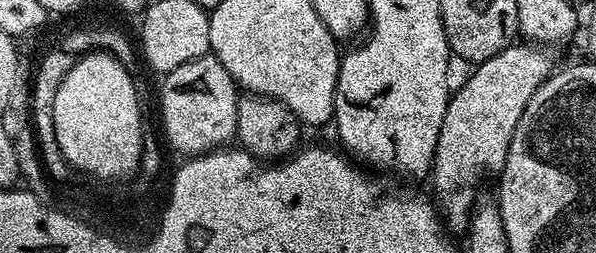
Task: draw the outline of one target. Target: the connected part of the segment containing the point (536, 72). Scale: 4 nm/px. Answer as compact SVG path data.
M513 42L502 49L494 58L484 60L471 69L468 81L460 89L453 91L448 97L446 118L442 118L442 130L438 130L438 146L436 159L432 161L430 181L436 191L434 203L446 225L447 231L467 233L472 209L477 203L476 187L480 184L484 172L499 174L504 169L506 154L510 150L510 138L514 138L514 126L518 126L518 118L522 118L522 110L534 98L538 86L548 81L554 71L552 60L543 47L531 42Z

